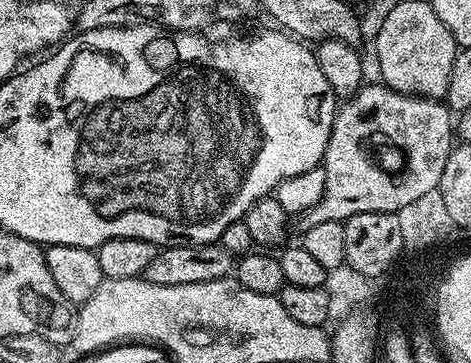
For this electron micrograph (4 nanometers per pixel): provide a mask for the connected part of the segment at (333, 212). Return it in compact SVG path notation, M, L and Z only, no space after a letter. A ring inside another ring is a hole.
M365 84L357 94L339 103L336 119L330 128L322 163L326 174L326 188L322 200L304 214L299 215L301 231L314 228L314 224L326 224L326 220L344 222L350 216L362 212L396 214L396 212L421 199L426 192L439 190L446 160L454 149L454 114L443 101L434 98L415 98L400 94L383 84Z

